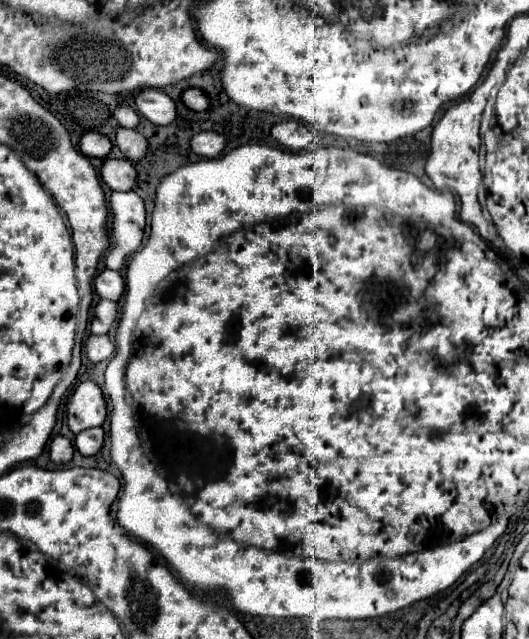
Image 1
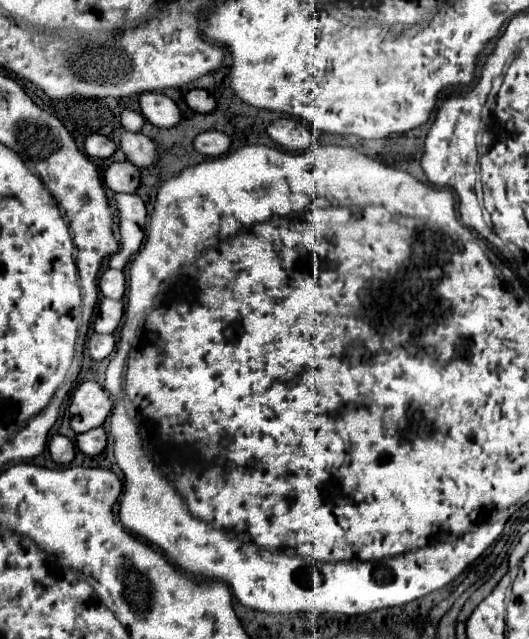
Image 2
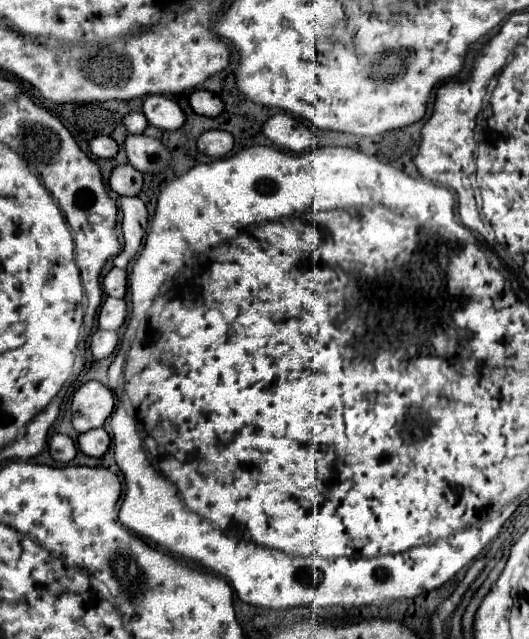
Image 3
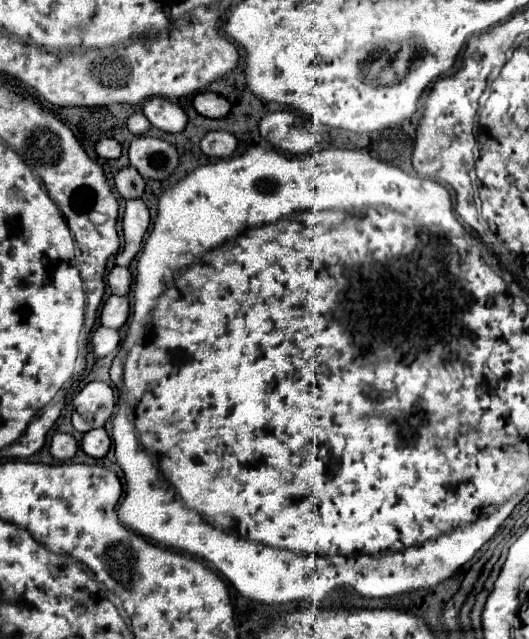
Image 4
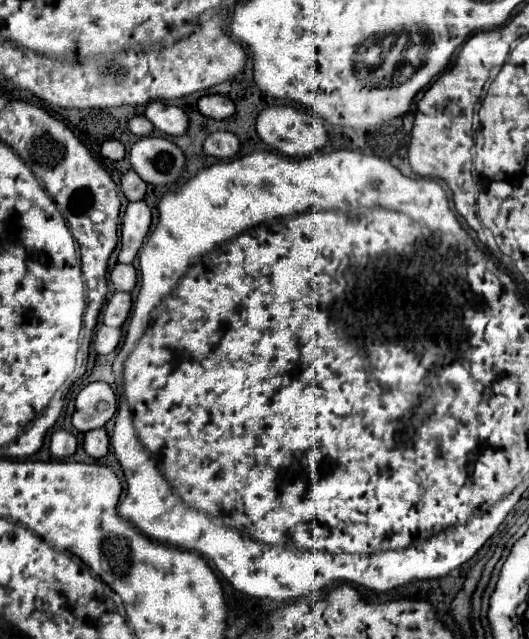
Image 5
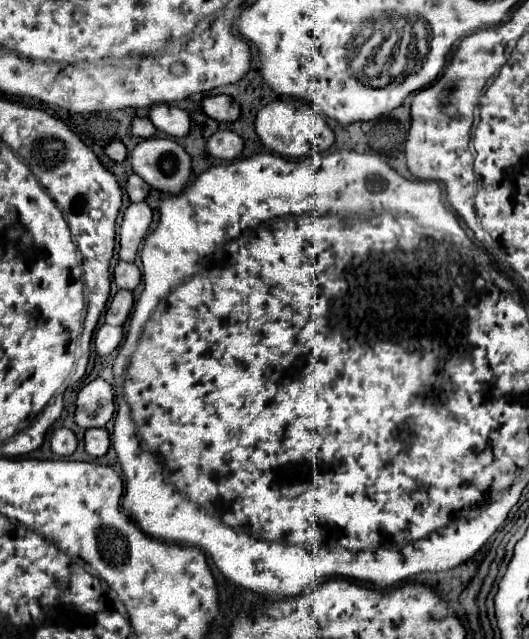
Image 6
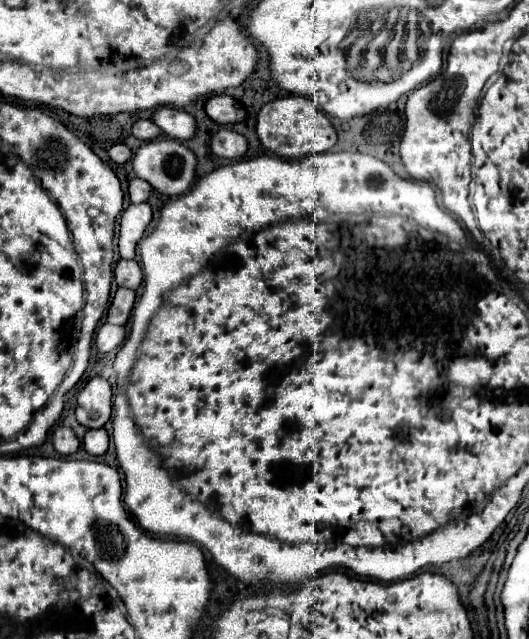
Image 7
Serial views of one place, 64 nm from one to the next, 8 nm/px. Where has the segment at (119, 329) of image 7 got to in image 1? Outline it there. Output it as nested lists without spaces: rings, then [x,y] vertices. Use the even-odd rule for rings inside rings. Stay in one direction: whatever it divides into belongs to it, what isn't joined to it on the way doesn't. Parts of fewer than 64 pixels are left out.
[[[90,336],[86,340],[86,356],[94,364],[110,358],[112,352],[114,352],[114,344],[108,336]]]

